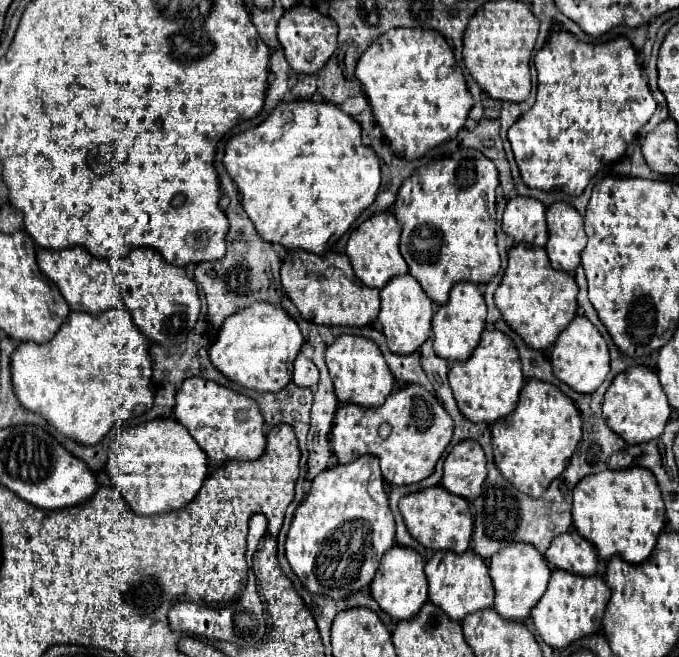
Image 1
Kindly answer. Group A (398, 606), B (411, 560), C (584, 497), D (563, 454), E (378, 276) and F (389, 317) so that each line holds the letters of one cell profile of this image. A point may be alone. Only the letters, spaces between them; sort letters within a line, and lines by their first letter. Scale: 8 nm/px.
A B
C
D
E
F

